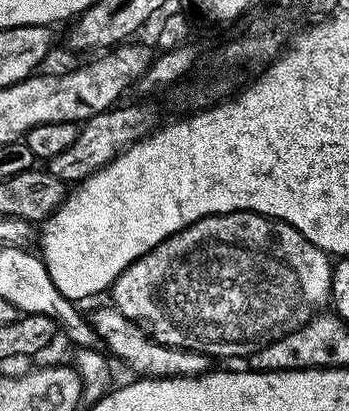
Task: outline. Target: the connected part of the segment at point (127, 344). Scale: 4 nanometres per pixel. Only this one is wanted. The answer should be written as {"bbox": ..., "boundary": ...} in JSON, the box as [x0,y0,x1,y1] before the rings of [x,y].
{"bbox":[88,305,211,379],"boundary":[[[113,305],[98,307],[94,312],[89,312],[88,318],[94,331],[102,338],[102,347],[115,360],[127,363],[138,377],[161,377],[171,379],[177,375],[204,375],[211,370],[211,356],[205,355],[202,351],[189,351],[183,347],[166,347],[163,343],[158,343],[141,331],[120,309]]]}

